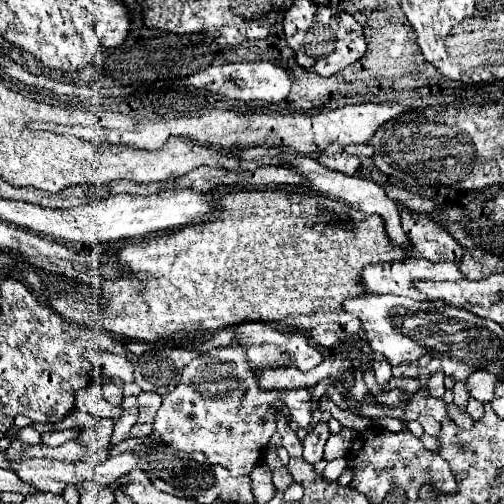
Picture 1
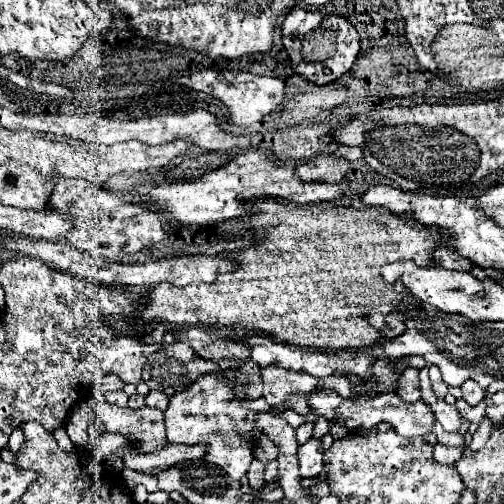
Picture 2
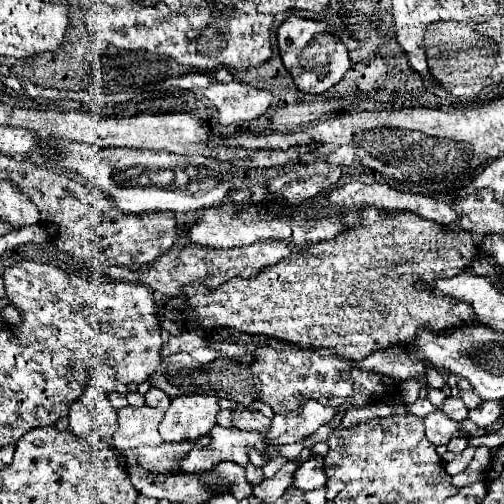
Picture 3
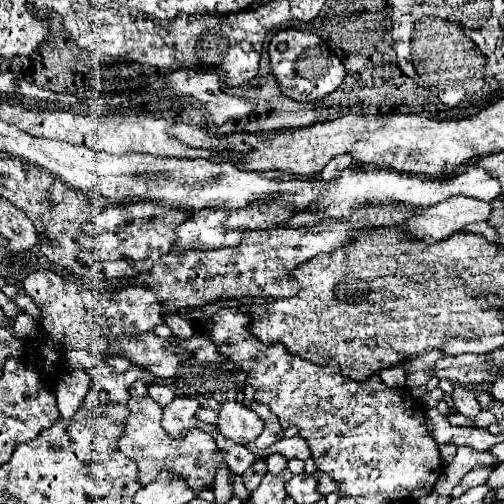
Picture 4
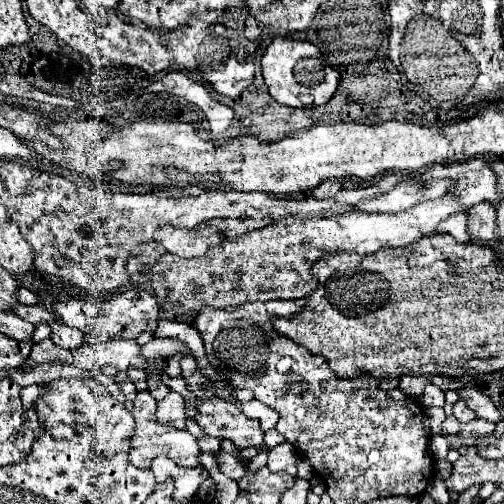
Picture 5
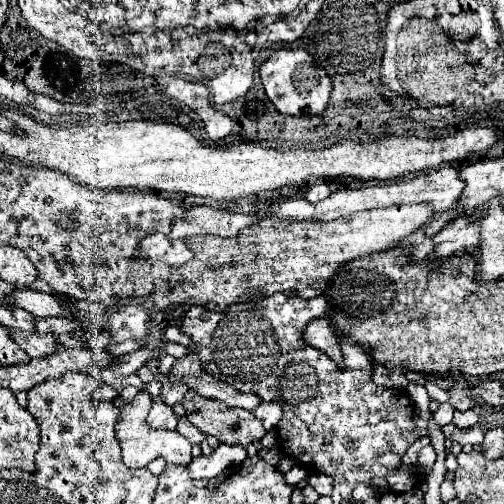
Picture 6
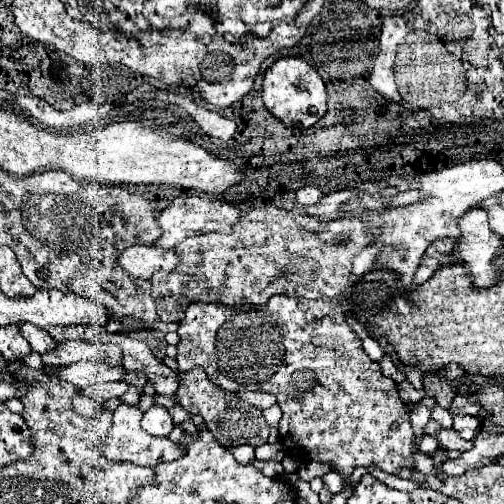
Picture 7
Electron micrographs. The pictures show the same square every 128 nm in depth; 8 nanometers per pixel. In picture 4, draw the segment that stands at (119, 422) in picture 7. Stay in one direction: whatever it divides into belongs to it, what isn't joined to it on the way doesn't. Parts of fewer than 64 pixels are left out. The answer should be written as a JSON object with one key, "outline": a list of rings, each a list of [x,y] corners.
{"outline":[[[130,398],[128,402],[128,418],[126,418],[126,430],[122,434],[122,438],[118,440],[118,448],[132,458],[138,464],[138,476],[140,476],[140,486],[146,486],[150,482],[154,482],[162,470],[170,470],[172,474],[180,476],[182,480],[186,480],[188,488],[198,496],[202,490],[214,488],[214,480],[218,474],[218,464],[216,464],[216,456],[220,460],[224,460],[224,452],[216,446],[216,440],[202,430],[188,430],[184,438],[180,440],[172,440],[162,424],[160,424],[160,416],[162,416],[162,408],[150,398]]]}

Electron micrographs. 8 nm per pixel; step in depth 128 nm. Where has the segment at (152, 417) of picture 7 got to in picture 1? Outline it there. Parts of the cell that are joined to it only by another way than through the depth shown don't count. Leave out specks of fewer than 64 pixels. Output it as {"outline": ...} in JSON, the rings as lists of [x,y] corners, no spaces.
{"outline":[[[240,346],[214,348],[200,354],[184,368],[180,384],[172,392],[162,396],[162,406],[158,408],[152,426],[166,444],[176,446],[178,450],[182,450],[182,446],[194,446],[204,452],[204,456],[208,458],[208,464],[212,466],[220,464],[228,468],[232,476],[242,476],[242,474],[250,474],[252,468],[264,460],[266,444],[276,430],[276,412],[278,412],[278,408],[274,406],[276,400],[284,402],[290,416],[296,418],[298,426],[306,428],[310,424],[312,406],[314,406],[310,388],[290,388],[290,390],[284,390],[284,394],[280,394],[280,390],[260,390],[258,374],[248,364],[248,356],[244,348]]]}

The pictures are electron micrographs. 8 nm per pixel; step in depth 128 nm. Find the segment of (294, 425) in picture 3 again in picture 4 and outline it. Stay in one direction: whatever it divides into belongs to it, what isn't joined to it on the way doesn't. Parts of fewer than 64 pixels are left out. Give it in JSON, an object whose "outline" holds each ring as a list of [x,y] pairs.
{"outline":[[[254,402],[252,410],[256,410],[256,414],[260,414],[262,420],[264,420],[262,434],[256,440],[252,440],[252,446],[250,446],[250,452],[252,452],[252,448],[256,448],[256,452],[258,452],[258,450],[264,450],[264,448],[270,448],[276,440],[280,440],[282,438],[282,428],[278,424],[278,418],[266,406],[260,406],[260,404]]]}

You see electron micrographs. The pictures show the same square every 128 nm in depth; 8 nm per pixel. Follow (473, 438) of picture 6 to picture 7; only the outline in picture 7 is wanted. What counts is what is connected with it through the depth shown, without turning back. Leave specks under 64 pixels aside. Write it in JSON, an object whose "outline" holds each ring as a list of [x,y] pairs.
{"outline":[[[440,428],[438,432],[436,432],[436,436],[438,436],[438,440],[442,442],[442,446],[446,448],[446,450],[470,450],[472,446],[474,446],[474,440],[460,440],[460,436],[458,436],[458,432],[456,430],[444,430],[444,428]]]}

